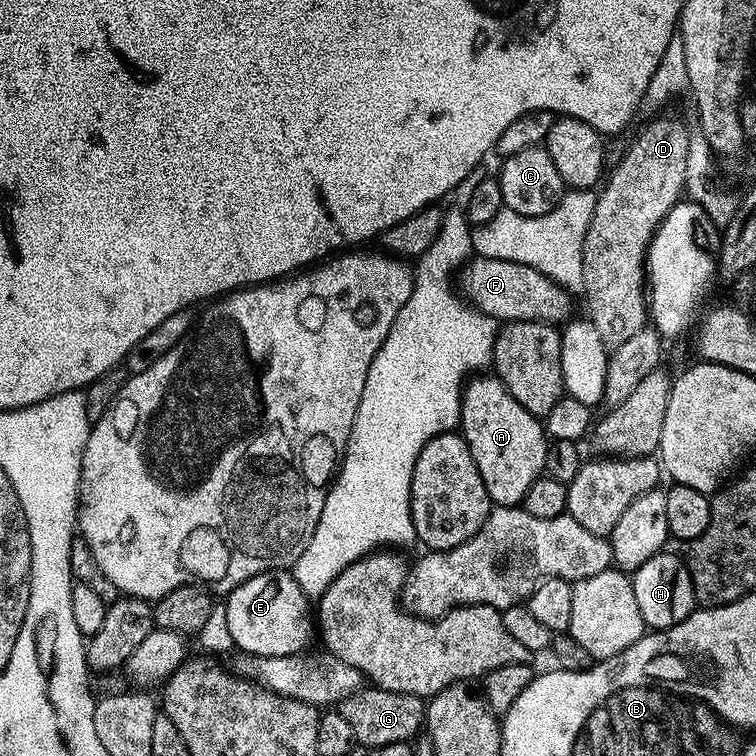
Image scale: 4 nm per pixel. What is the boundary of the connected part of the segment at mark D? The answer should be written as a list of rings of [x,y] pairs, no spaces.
[[[668,114],[657,115],[660,116],[657,120],[650,121],[637,134],[632,145],[625,150],[624,157],[617,162],[616,169],[607,173],[606,183],[599,189],[596,197],[594,218],[590,218],[590,230],[586,230],[582,254],[582,297],[588,303],[587,319],[591,320],[594,330],[598,330],[605,348],[609,350],[622,346],[622,342],[626,342],[630,334],[638,334],[638,330],[646,327],[650,316],[650,296],[646,291],[648,247],[661,220],[666,218],[674,205],[681,203],[686,192],[690,131],[688,132],[682,121],[664,115]]]

